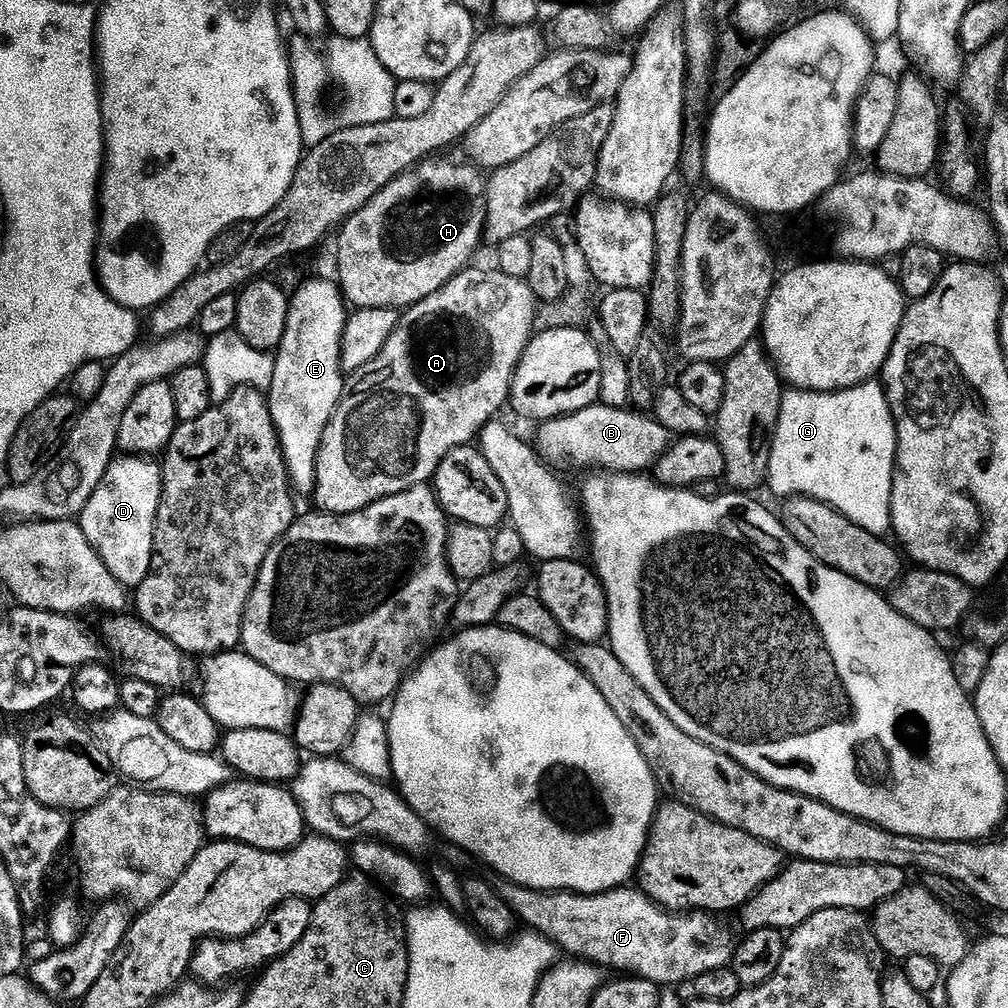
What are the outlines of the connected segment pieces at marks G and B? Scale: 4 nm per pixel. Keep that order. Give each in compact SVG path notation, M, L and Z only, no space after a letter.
M869 382L856 384L852 388L843 388L841 392L806 392L803 390L788 390L781 398L781 413L775 422L775 429L771 433L771 452L769 454L769 466L767 475L767 487L772 487L780 495L780 498L789 496L808 496L811 500L820 500L824 504L836 508L850 522L862 526L875 536L884 536L892 526L892 511L890 510L890 498L892 497L892 475L896 469L896 424L892 421L892 411L888 405L888 393L884 391L883 383Z
M599 402L571 416L547 421L541 428L544 429L537 434L534 448L545 461L555 465L568 464L573 460L580 468L596 467L592 469L607 470L612 474L640 474L651 469L670 443L669 430L651 415Z

